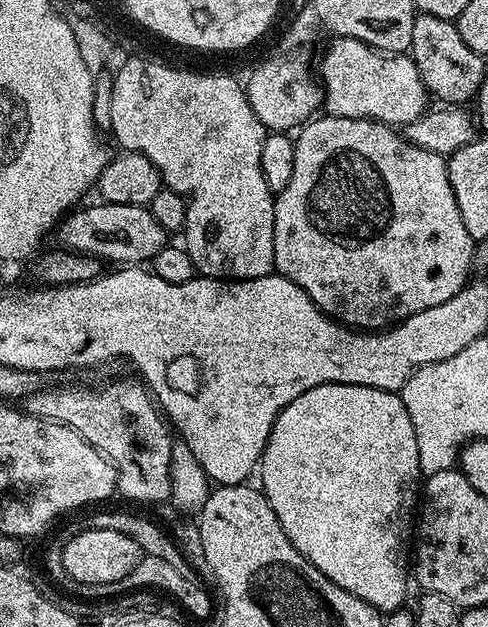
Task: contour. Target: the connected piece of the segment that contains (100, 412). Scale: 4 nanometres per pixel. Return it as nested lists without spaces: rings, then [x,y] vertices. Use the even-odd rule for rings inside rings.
[[[140,380],[134,381],[113,381],[110,385],[97,385],[92,389],[89,385],[57,385],[54,389],[41,389],[41,387],[34,388],[33,392],[28,394],[23,401],[24,412],[31,414],[33,417],[42,417],[48,421],[57,421],[60,425],[71,427],[75,431],[79,431],[81,438],[87,443],[91,443],[102,455],[108,457],[109,462],[113,464],[114,469],[117,470],[117,487],[116,492],[122,493],[129,501],[166,501],[170,500],[173,492],[173,481],[169,477],[169,468],[173,466],[173,451],[175,442],[169,438],[169,431],[165,427],[167,425],[166,418],[163,416],[160,408],[155,404],[154,398],[151,396],[148,388]]]

